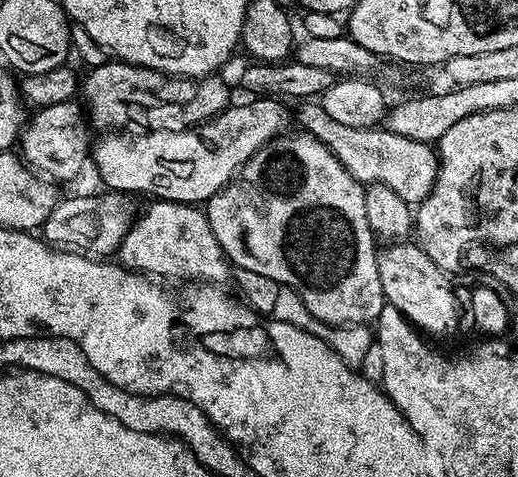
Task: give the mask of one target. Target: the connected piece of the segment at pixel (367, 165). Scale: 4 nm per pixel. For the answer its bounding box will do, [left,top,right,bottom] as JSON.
[297,101,438,205]

